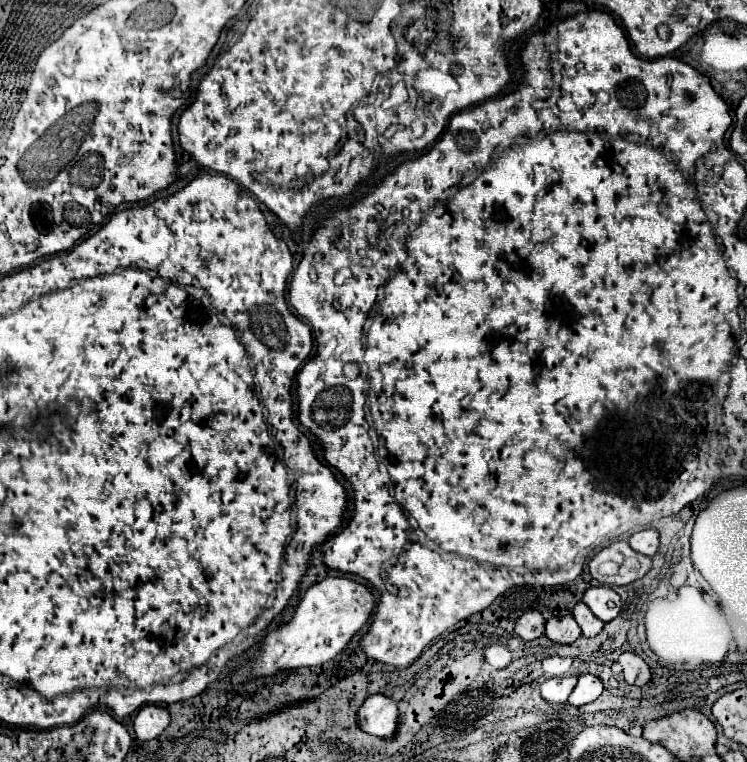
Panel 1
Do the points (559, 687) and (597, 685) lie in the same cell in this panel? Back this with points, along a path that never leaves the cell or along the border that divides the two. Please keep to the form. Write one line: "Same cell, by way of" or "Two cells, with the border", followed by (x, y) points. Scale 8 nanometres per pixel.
Two cells, with the border (566, 703), (567, 698), (569, 698), (571, 692), (573, 692), (574, 690), (574, 687), (577, 685), (578, 677)

